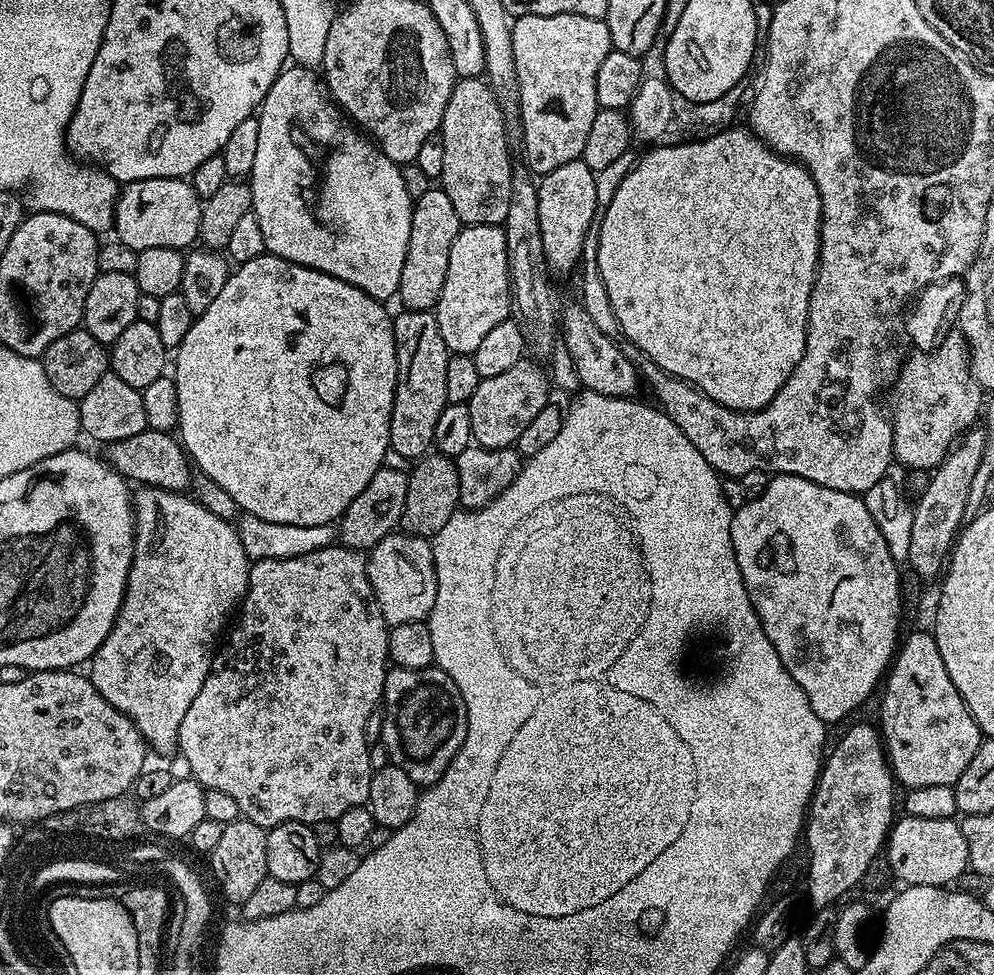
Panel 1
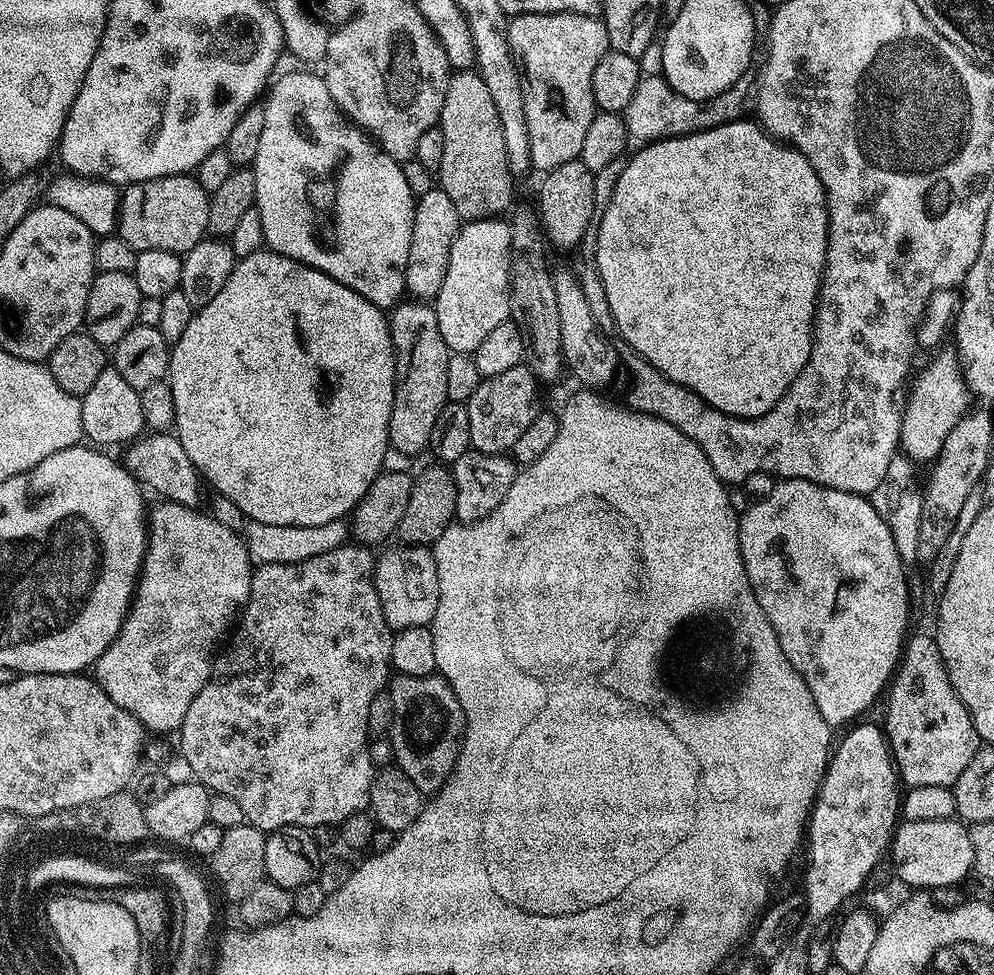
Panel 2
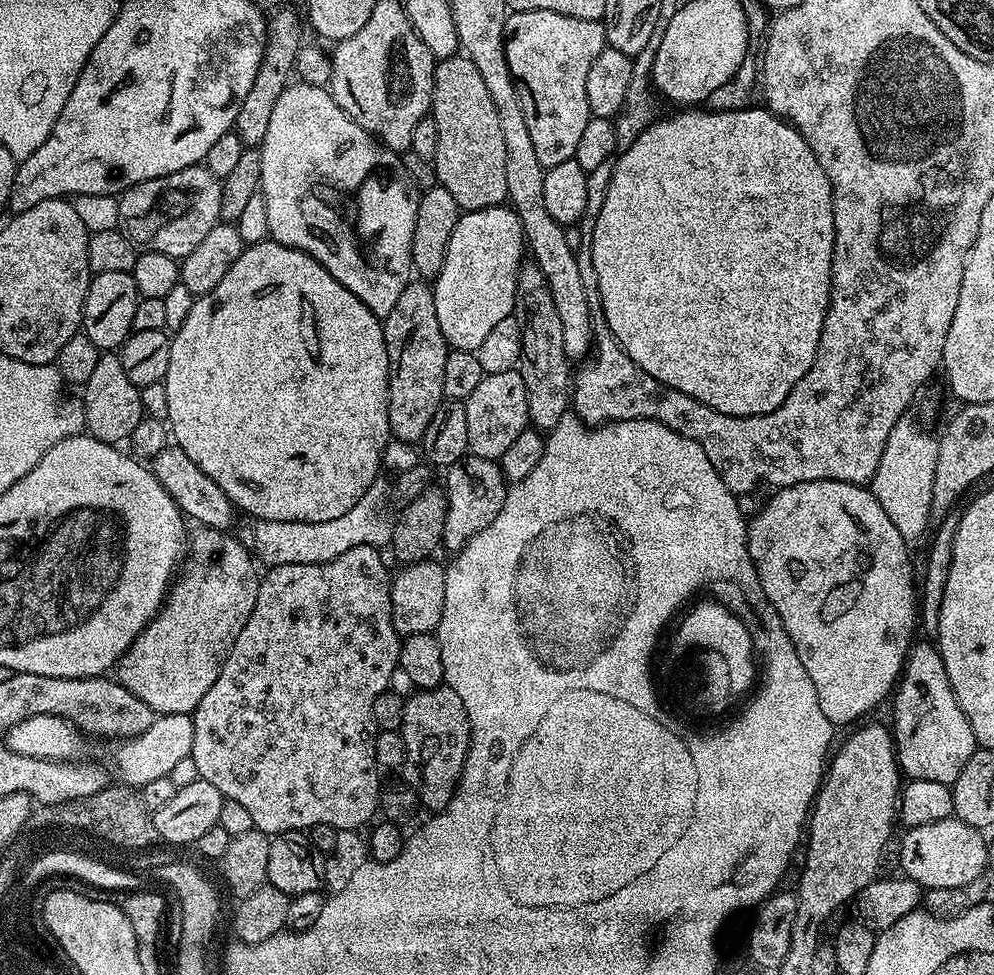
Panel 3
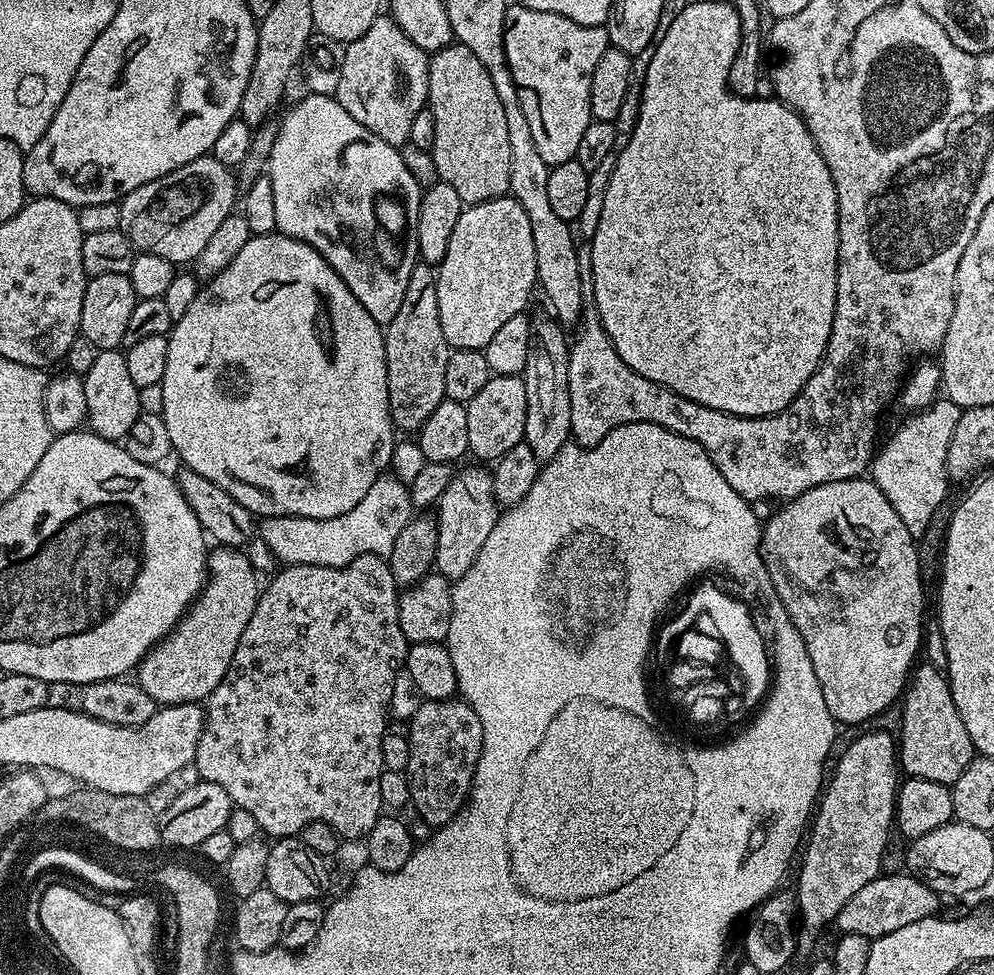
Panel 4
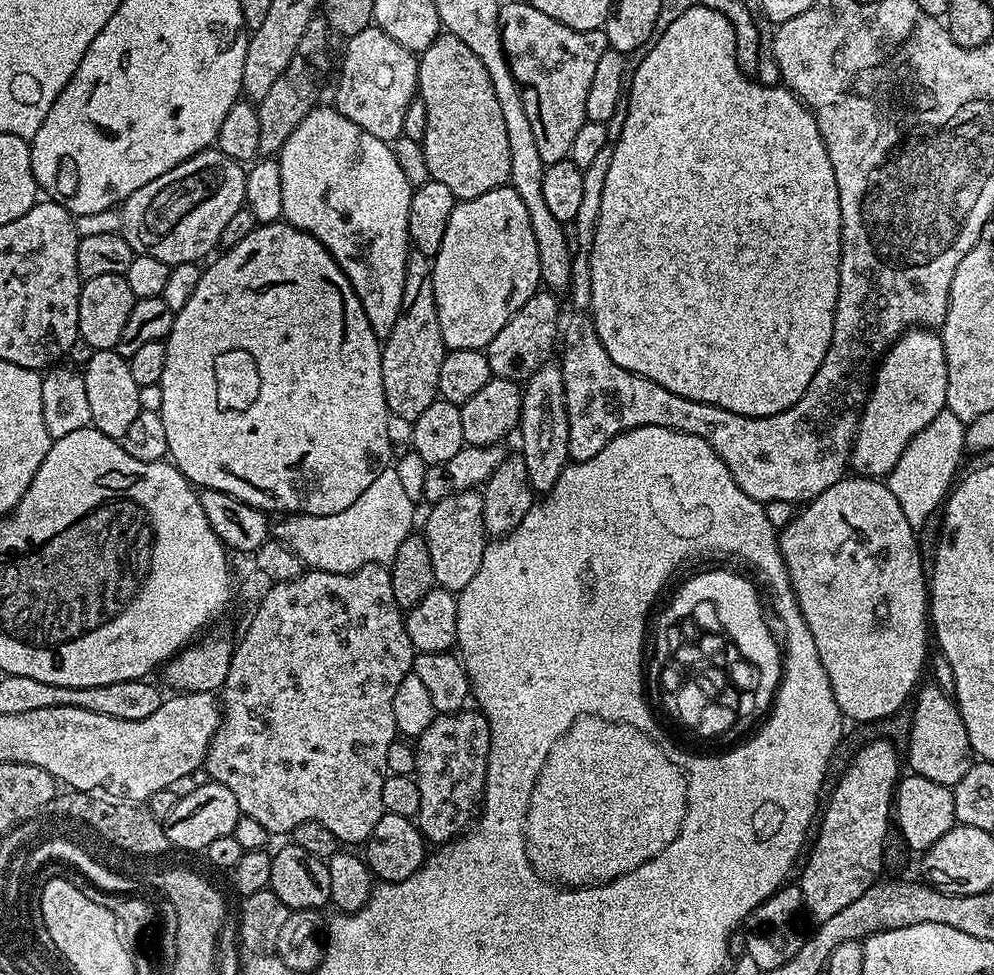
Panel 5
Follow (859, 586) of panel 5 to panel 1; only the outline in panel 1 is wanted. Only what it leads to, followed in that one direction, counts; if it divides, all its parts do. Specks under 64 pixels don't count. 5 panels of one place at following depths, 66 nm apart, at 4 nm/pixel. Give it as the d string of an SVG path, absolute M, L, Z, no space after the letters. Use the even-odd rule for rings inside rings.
M773 475L772 480L757 496L753 495L742 507L732 513L730 538L734 546L734 554L738 558L738 570L742 570L742 582L748 591L750 602L766 630L766 636L778 650L778 658L782 658L782 666L802 686L806 698L810 698L810 706L814 714L823 720L825 725L832 726L839 720L844 720L852 711L863 706L868 697L877 691L878 685L885 679L890 665L898 651L898 641L902 631L902 601L901 601L901 569L892 556L892 549L887 545L886 538L875 525L874 518L859 495L850 492L830 490L826 486L818 486L818 482L810 482L806 478L797 476Z

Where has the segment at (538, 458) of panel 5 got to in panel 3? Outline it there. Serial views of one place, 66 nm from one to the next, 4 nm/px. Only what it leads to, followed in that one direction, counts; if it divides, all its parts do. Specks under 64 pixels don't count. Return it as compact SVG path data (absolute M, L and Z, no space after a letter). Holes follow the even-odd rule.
M525 262L518 270L514 315L520 324L518 371L526 382L528 419L531 427L547 434L570 412L568 408L570 361L562 346L562 322L558 319L554 298L550 298L550 286L546 278L542 278L542 270L538 270L534 262Z

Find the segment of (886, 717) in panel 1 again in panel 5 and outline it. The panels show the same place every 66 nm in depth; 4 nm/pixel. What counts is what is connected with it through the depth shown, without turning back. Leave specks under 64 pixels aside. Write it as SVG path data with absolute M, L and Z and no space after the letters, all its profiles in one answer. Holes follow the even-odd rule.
M928 682L915 693L910 704L911 708L912 729L906 741L907 767L909 764L912 767L909 769L915 775L930 778L930 782L954 786L960 781L962 774L966 774L966 770L970 770L970 766L974 763L970 738L966 734L966 726L962 722L960 711L956 708L955 699L936 688L934 683Z

